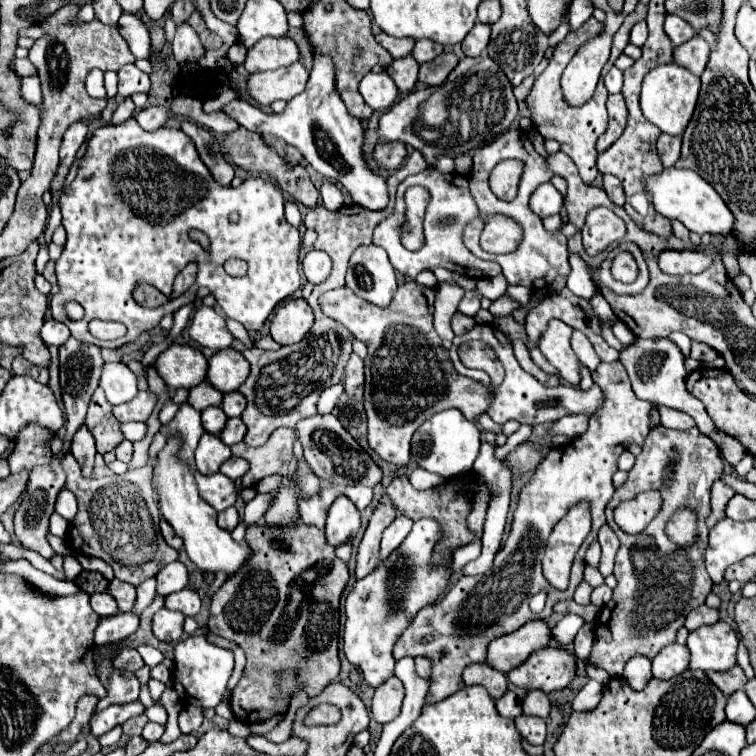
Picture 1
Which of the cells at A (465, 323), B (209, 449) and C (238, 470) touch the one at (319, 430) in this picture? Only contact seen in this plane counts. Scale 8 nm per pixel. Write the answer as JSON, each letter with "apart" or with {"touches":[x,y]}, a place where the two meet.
{"A":"apart","B":"apart","C":"apart"}

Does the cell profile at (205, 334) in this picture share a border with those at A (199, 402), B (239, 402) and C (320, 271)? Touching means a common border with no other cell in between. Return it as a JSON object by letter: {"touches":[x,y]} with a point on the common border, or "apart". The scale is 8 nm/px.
{"A":"apart","B":"apart","C":"apart"}

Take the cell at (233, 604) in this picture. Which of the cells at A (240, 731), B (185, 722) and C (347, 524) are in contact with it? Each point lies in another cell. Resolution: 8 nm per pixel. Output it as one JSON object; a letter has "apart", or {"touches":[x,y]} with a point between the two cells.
{"A":{"touches":[241,721]},"B":"apart","C":{"touches":[327,541]}}

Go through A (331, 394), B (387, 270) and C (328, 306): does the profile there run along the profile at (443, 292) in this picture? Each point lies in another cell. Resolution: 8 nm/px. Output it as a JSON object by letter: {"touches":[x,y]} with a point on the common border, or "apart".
{"A":"apart","B":"apart","C":{"touches":[434,326]}}

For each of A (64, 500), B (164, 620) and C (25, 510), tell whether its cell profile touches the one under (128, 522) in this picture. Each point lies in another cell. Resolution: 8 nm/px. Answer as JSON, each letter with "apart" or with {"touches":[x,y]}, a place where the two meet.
{"A":{"touches":[76,501]},"B":"apart","C":{"touches":[64,472]}}

